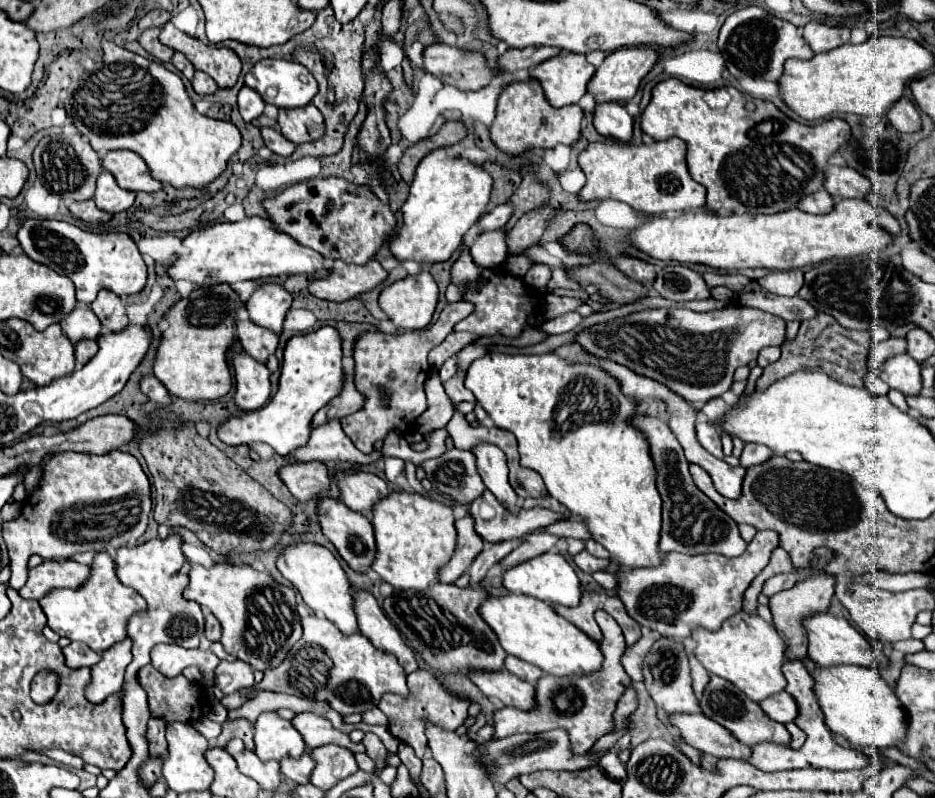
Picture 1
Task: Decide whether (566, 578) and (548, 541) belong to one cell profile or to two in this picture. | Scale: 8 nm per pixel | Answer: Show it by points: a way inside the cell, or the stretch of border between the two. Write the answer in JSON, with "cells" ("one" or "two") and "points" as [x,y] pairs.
{"cells":"two","points":[[503,572],[510,567],[516,566],[518,563],[536,558],[541,554],[545,554],[545,552],[557,550]]}

